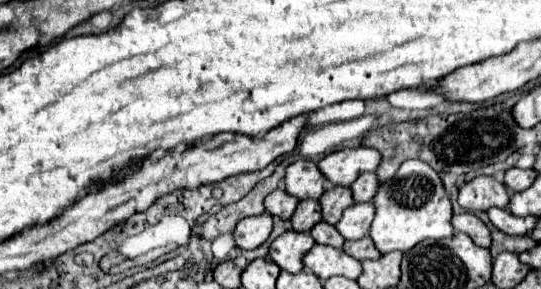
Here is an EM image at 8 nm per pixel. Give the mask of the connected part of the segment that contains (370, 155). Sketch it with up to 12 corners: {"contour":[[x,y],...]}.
{"contour":[[358,146],[328,154],[320,172],[350,186],[362,172],[376,172],[380,152]]}

